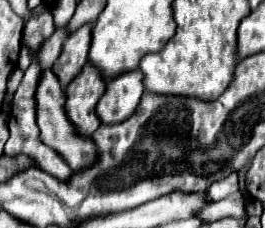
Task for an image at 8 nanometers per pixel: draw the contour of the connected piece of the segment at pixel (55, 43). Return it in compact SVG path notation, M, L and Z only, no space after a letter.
M55 27L55 33L41 45L41 51L37 51L37 63L41 63L41 69L49 69L53 67L53 63L57 61L57 57L61 55L61 47L65 41L65 31L61 27Z

